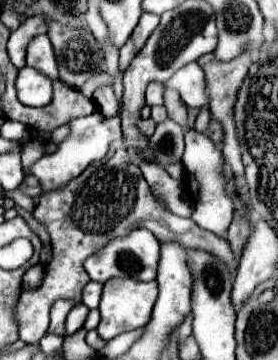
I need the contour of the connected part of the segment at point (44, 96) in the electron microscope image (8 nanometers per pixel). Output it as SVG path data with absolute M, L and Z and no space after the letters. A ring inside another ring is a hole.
M24 66L18 72L16 90L18 100L24 106L46 106L52 100L52 80L30 66Z

